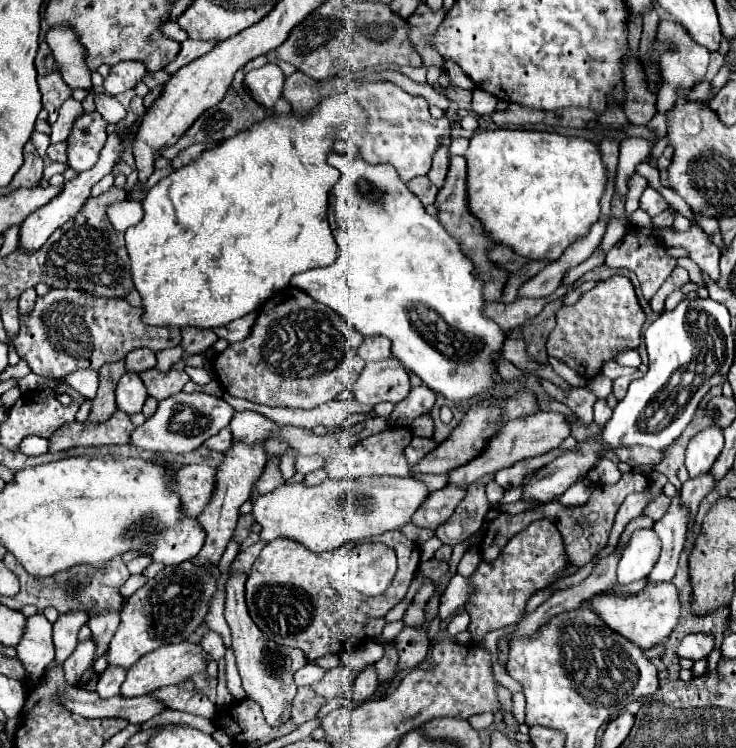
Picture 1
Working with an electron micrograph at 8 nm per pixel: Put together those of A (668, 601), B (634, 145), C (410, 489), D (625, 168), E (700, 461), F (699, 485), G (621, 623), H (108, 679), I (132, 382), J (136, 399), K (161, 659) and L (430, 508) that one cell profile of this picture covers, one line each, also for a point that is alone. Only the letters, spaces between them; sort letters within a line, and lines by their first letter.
A G
B D
C
E
F
H
I J
K
L

